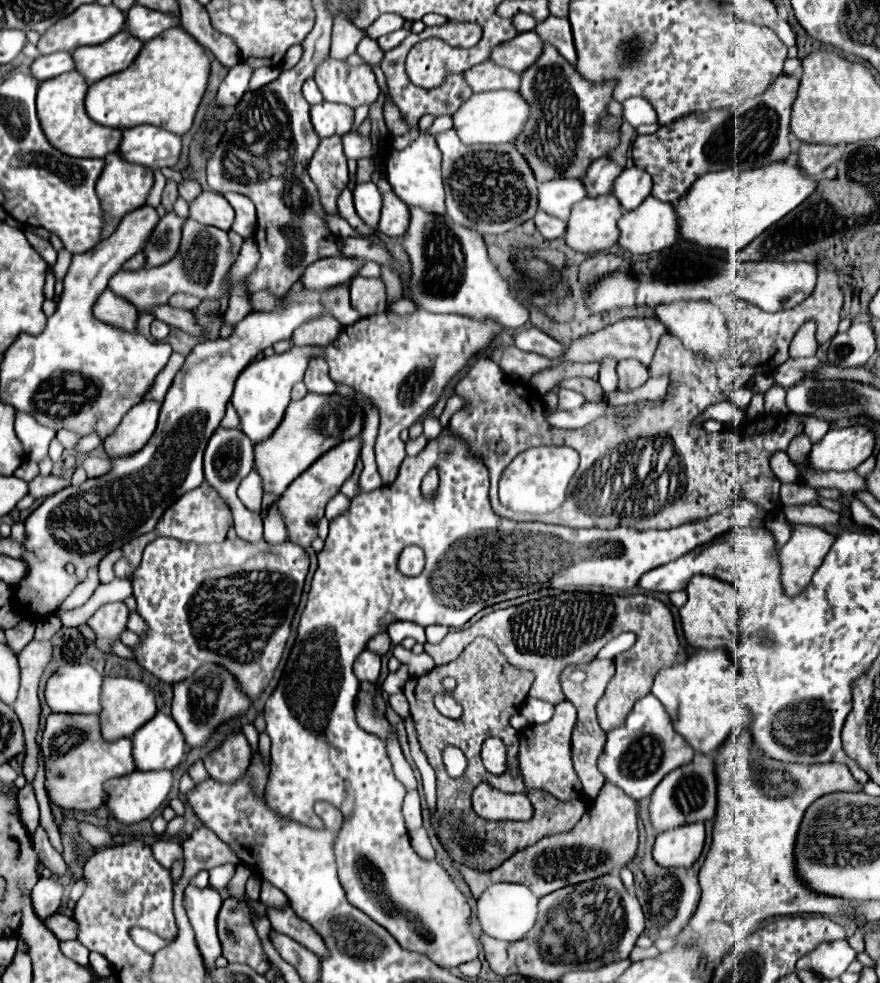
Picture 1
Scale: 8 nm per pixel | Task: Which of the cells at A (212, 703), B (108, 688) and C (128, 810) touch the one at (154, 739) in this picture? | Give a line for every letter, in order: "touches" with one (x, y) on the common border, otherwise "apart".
A: touches (180, 731)
B: touches (144, 724)
C: touches (153, 770)

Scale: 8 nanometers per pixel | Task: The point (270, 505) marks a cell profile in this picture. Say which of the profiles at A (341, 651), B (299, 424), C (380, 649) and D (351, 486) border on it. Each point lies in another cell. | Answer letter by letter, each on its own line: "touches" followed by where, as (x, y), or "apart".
A: apart
B: touches (272, 493)
C: apart
D: apart

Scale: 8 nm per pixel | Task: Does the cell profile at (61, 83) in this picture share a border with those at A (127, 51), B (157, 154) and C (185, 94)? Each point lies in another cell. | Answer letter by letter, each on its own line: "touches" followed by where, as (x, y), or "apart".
A: touches (82, 76)
B: touches (120, 140)
C: touches (91, 118)

